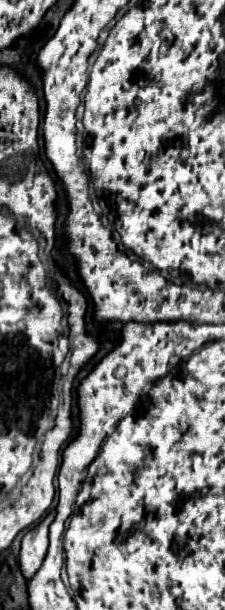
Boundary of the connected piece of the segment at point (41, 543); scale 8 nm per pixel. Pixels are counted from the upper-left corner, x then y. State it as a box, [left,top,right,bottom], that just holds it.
[20,511,54,581]

